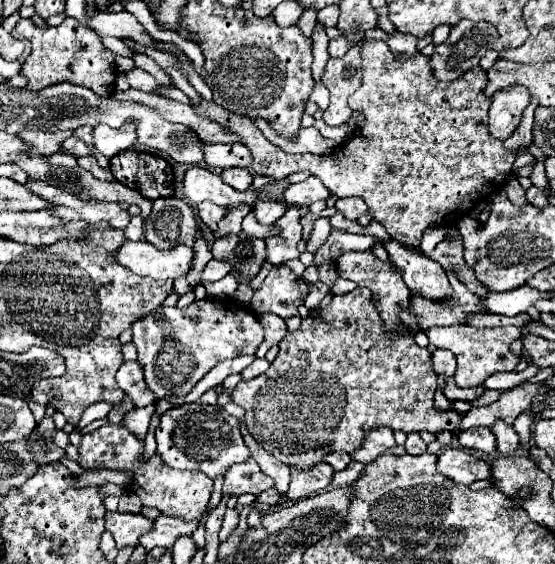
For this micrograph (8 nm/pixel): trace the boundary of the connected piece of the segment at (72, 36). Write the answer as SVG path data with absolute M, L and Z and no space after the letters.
M66 17L58 27L48 29L36 27L32 19L20 19L16 29L20 29L20 35L32 43L32 53L22 65L22 75L28 77L28 89L38 91L48 85L68 81L72 85L92 89L98 97L110 97L114 93L116 55L102 45L100 37L92 33L92 29L80 25L74 17Z

